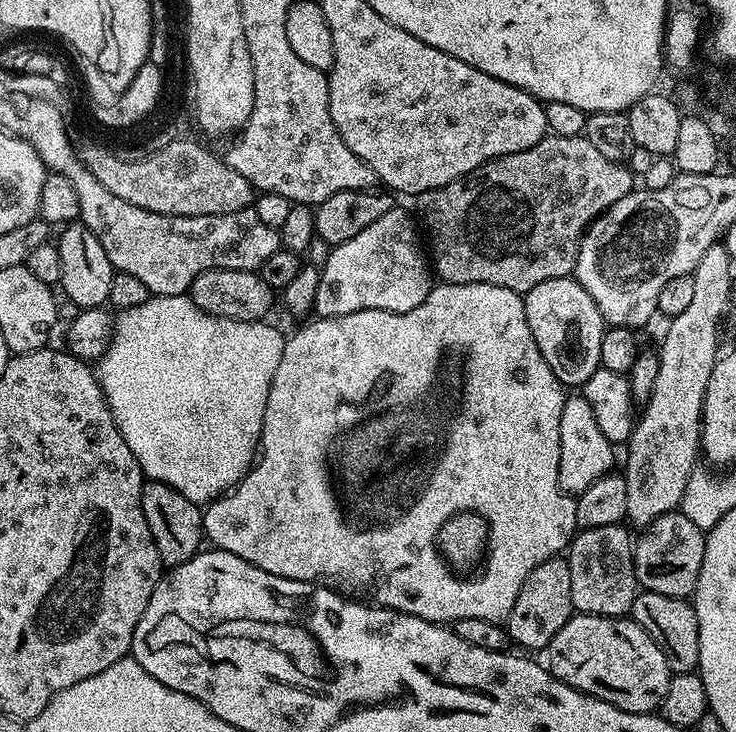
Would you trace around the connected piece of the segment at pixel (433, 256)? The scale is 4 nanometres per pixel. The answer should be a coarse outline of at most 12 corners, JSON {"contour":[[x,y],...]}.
{"contour":[[543,136],[415,201],[435,275],[521,294],[572,276],[634,191]]}

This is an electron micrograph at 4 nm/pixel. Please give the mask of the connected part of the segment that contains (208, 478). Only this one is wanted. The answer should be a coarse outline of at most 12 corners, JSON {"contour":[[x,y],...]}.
{"contour":[[149,295],[100,389],[147,479],[244,479],[286,339]]}

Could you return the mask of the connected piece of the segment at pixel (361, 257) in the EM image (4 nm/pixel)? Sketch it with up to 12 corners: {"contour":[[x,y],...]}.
{"contour":[[400,206],[331,249],[317,317],[409,312],[434,287]]}

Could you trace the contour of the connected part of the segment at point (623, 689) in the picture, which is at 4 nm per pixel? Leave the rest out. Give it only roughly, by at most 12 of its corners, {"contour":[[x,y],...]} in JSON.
{"contour":[[572,615],[552,636],[557,680],[655,713],[674,675],[635,620]]}

